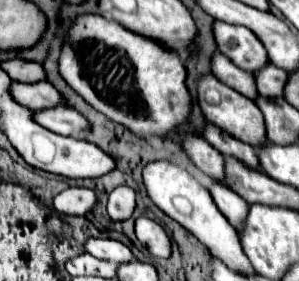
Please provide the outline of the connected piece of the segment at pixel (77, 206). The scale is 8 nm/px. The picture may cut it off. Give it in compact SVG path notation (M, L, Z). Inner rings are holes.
M70 187L64 189L62 193L56 195L54 199L54 209L62 215L76 215L76 217L86 217L96 205L96 193L92 189L78 189Z

